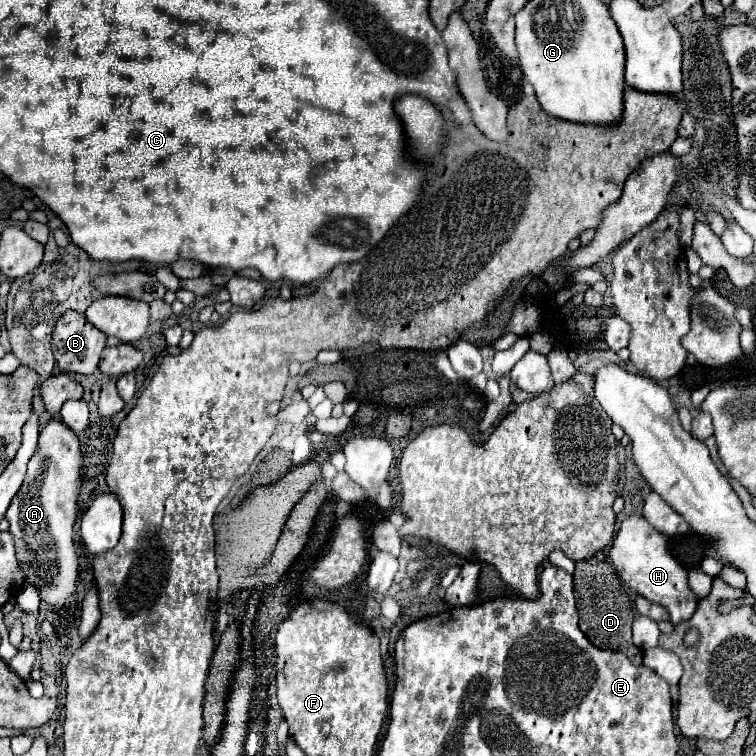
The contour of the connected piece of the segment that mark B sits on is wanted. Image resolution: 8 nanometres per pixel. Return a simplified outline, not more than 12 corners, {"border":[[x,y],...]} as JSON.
{"border":[[68,310],[52,332],[62,372],[90,376],[106,336]]}

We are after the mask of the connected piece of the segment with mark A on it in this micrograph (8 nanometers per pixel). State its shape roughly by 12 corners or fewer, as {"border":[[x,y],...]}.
{"border":[[50,418],[6,518],[26,584],[76,594],[78,436]]}

